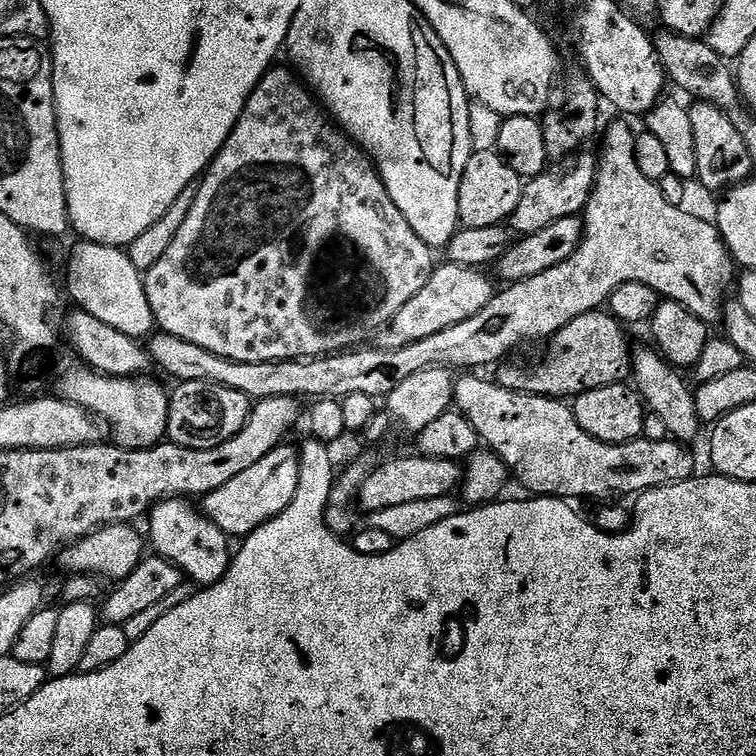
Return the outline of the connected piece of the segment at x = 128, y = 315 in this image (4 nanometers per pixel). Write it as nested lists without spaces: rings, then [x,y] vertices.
[[[84,240],[83,242],[76,242],[80,244],[76,244],[72,248],[72,253],[68,256],[68,288],[66,284],[66,292],[72,295],[72,304],[75,307],[82,309],[86,314],[94,314],[94,318],[98,318],[101,322],[106,322],[106,326],[114,326],[114,330],[122,330],[122,334],[126,334],[127,336],[134,336],[137,338],[148,338],[153,335],[154,329],[157,327],[156,319],[154,318],[154,314],[150,310],[150,302],[146,298],[146,294],[144,293],[144,276],[138,271],[138,269],[134,266],[134,262],[130,262],[130,258],[128,257],[127,251],[123,247],[113,246],[111,244],[95,244],[92,240]]]

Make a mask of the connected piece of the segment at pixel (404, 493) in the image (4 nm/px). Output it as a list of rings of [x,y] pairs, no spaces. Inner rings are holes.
[[[419,454],[400,456],[397,460],[386,461],[385,464],[383,461],[370,474],[370,478],[366,478],[366,482],[362,482],[358,504],[365,513],[369,514],[387,510],[392,506],[405,505],[406,502],[451,496],[457,491],[458,481],[461,479],[461,476],[461,465],[455,460],[430,458],[429,456],[421,456]]]

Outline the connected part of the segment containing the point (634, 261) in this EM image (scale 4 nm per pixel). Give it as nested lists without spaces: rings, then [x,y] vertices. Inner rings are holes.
[[[612,124],[606,128],[603,129],[604,145],[598,148],[596,185],[582,213],[584,237],[578,250],[574,250],[574,254],[570,254],[570,258],[566,258],[562,266],[554,266],[554,270],[546,270],[546,274],[538,274],[538,278],[501,287],[491,302],[482,306],[478,314],[474,314],[474,318],[466,318],[466,322],[458,322],[458,326],[450,326],[450,330],[441,330],[430,338],[422,338],[422,342],[402,346],[402,350],[360,346],[355,350],[337,352],[331,356],[274,362],[234,362],[230,358],[210,354],[210,350],[202,350],[202,346],[194,346],[194,342],[186,342],[168,332],[157,331],[146,344],[153,365],[157,369],[160,367],[166,375],[173,376],[173,381],[210,382],[226,386],[230,390],[246,394],[253,402],[275,396],[343,398],[350,394],[366,394],[387,398],[398,385],[406,382],[406,378],[410,378],[410,374],[418,374],[427,368],[484,370],[480,368],[486,367],[487,364],[499,365],[505,359],[503,356],[514,351],[523,340],[543,341],[545,338],[551,338],[558,330],[562,330],[562,326],[566,326],[566,322],[574,322],[578,314],[603,309],[610,294],[614,294],[614,290],[618,290],[618,286],[626,282],[642,282],[642,286],[650,286],[650,290],[657,292],[664,300],[673,300],[686,306],[690,314],[694,314],[705,324],[719,325],[724,315],[724,305],[738,276],[737,265],[720,237],[720,229],[711,219],[703,220],[702,217],[695,216],[692,213],[695,211],[670,206],[659,183],[646,178],[646,174],[638,170],[638,158],[634,154],[637,133],[632,132],[630,125]]]

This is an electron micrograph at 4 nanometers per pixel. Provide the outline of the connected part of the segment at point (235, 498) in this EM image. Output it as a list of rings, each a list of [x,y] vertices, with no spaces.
[[[285,442],[280,447],[270,450],[266,458],[254,462],[254,466],[242,470],[242,474],[230,478],[226,486],[209,492],[202,500],[202,511],[218,530],[222,530],[230,538],[243,538],[254,530],[261,528],[266,522],[270,522],[290,502],[294,502],[294,494],[298,494],[298,474],[300,473],[299,447]]]

